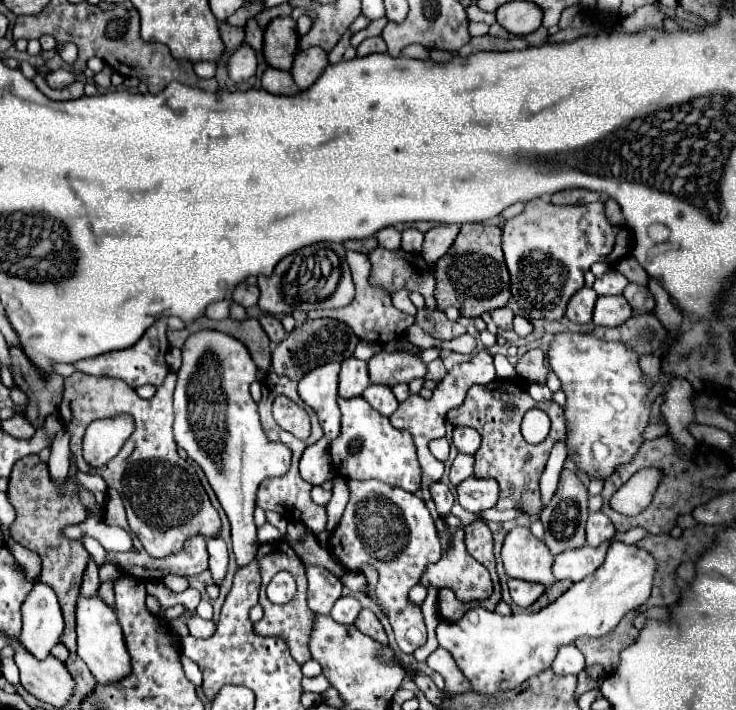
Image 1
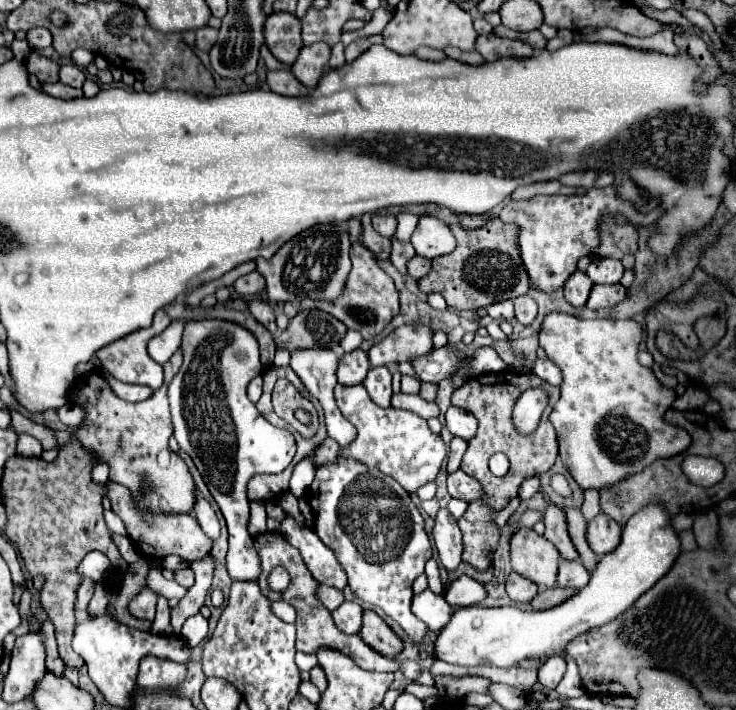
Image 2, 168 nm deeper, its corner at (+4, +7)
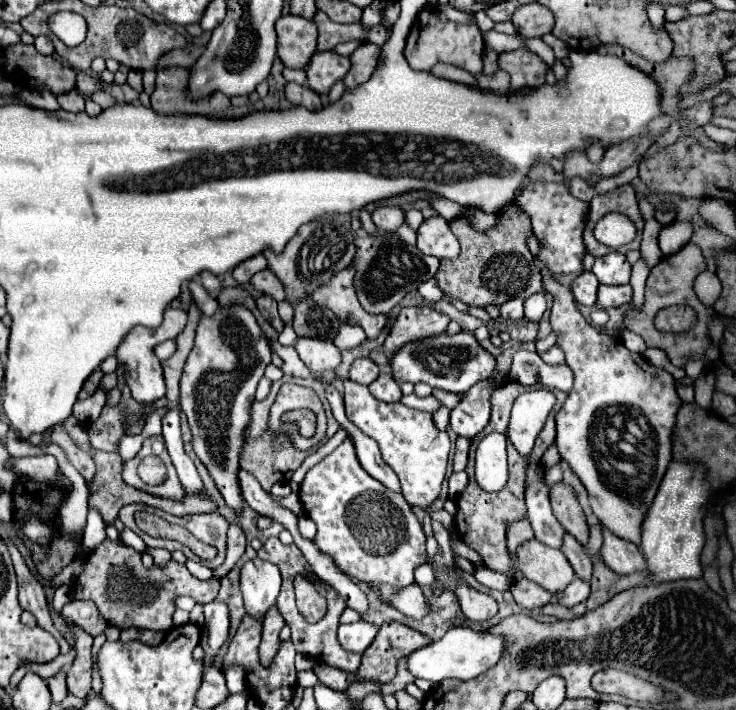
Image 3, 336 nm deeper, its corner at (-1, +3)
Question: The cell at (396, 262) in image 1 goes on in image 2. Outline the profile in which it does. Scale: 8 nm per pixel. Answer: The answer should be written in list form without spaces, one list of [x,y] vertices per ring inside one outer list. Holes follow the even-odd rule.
[[[363,214],[361,216],[361,224],[363,224],[363,234],[361,234],[361,242],[373,252],[377,254],[379,258],[389,258],[389,250],[391,250],[391,240],[377,234],[373,228],[371,228],[371,214]]]

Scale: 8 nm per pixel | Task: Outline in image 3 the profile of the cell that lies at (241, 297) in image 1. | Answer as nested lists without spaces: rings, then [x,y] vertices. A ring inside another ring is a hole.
[[[262,270],[262,272],[254,274],[252,280],[250,280],[250,284],[252,284],[254,290],[272,296],[272,298],[278,300],[278,302],[282,302],[284,296],[286,296],[286,294],[284,294],[284,288],[282,288],[282,284],[280,284],[280,280],[278,280],[270,270]]]

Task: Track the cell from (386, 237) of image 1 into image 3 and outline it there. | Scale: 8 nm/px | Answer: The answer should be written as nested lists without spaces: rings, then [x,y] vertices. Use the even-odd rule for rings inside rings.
[[[382,206],[372,212],[372,220],[382,232],[396,232],[404,224],[404,212],[394,206]]]

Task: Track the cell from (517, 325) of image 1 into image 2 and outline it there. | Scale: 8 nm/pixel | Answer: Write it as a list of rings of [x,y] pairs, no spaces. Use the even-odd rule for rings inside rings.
[[[519,296],[513,300],[515,302],[515,314],[517,314],[517,320],[525,326],[529,326],[535,316],[537,316],[537,302],[531,298],[531,296]]]

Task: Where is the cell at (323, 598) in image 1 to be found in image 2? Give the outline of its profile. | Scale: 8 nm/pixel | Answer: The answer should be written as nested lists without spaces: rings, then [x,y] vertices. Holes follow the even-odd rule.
[[[319,584],[317,596],[319,596],[319,600],[325,604],[325,608],[331,610],[331,612],[333,612],[335,608],[339,608],[339,604],[345,602],[343,592],[335,592],[333,588],[327,588],[327,586],[323,586],[323,584]]]

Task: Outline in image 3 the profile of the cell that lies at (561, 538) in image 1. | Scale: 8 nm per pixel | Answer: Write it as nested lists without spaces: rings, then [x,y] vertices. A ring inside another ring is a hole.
[[[564,534],[564,548],[560,548],[560,550],[568,558],[568,562],[574,568],[576,576],[580,576],[582,580],[590,580],[590,576],[592,576],[592,562],[590,562],[586,550],[576,542],[576,538],[570,536],[570,534]]]

